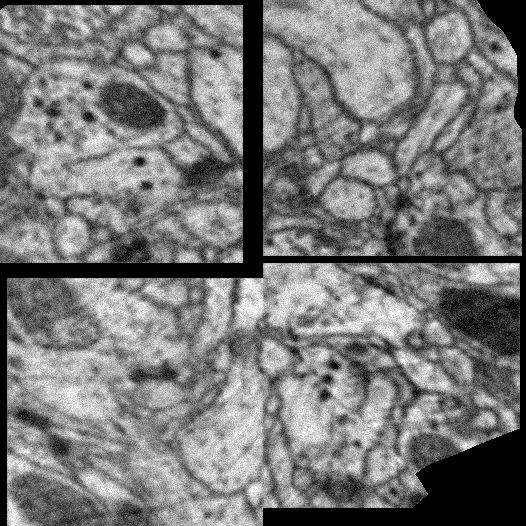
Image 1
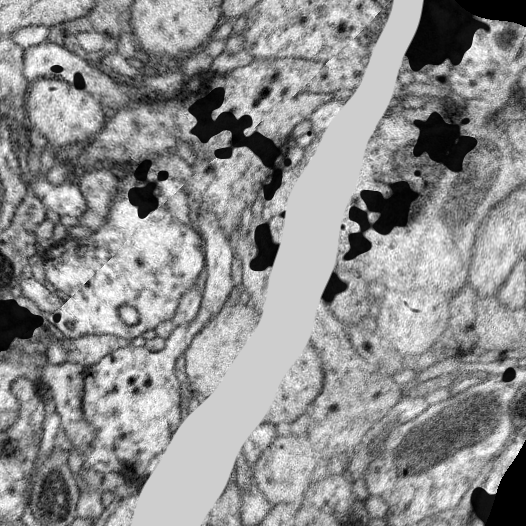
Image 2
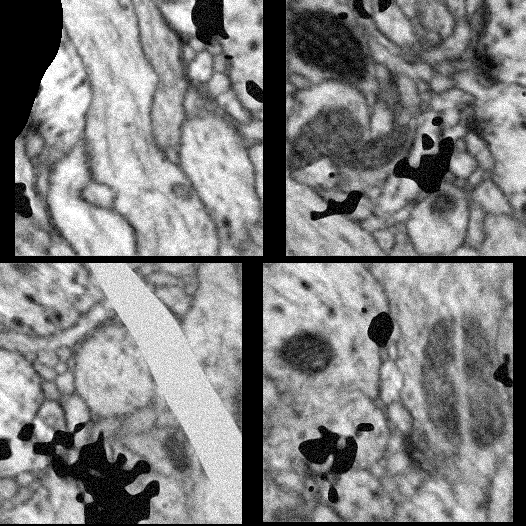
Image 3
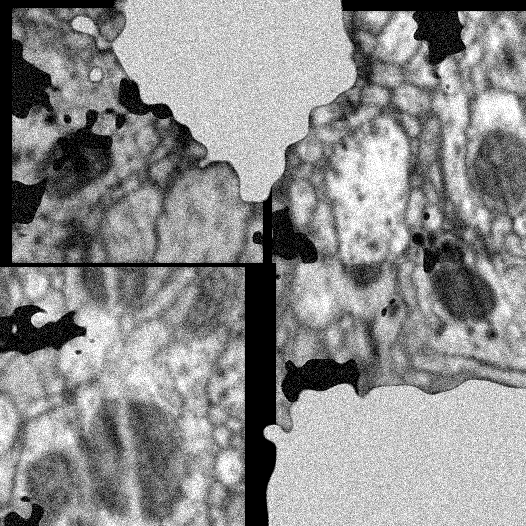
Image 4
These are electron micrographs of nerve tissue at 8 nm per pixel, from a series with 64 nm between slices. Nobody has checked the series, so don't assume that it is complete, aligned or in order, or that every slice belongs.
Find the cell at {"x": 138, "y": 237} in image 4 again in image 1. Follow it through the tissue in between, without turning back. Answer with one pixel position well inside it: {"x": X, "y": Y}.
{"x": 166, "y": 79}

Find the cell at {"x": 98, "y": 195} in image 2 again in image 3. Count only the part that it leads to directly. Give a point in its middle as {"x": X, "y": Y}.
{"x": 486, "y": 195}

